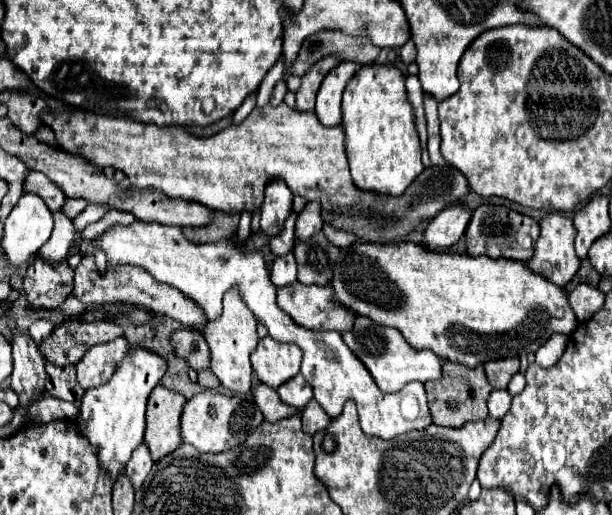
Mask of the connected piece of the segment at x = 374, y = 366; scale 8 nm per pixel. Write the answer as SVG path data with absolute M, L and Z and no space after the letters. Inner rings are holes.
M358 317L352 331L348 331L342 337L346 339L352 353L366 365L376 385L386 393L396 393L404 387L404 383L410 383L410 381L420 381L420 383L438 381L444 375L442 371L444 361L434 351L414 349L412 345L406 343L406 339L398 329L376 325L374 321L368 321L368 317Z

